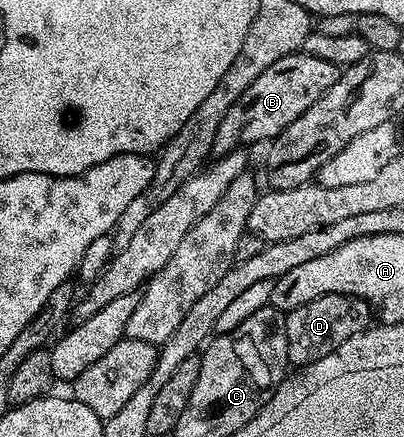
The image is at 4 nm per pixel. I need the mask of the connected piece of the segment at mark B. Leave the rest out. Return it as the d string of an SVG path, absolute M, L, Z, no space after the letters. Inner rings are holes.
M302 51L277 59L277 63L273 63L273 67L265 67L265 71L245 87L237 103L229 107L211 144L212 154L232 153L240 147L252 147L258 141L274 141L285 127L289 127L289 123L293 123L293 119L305 115L305 111L309 111L309 107L313 107L313 103L317 103L333 83L337 83L340 72L340 66L325 63L325 59L313 59L313 55Z

